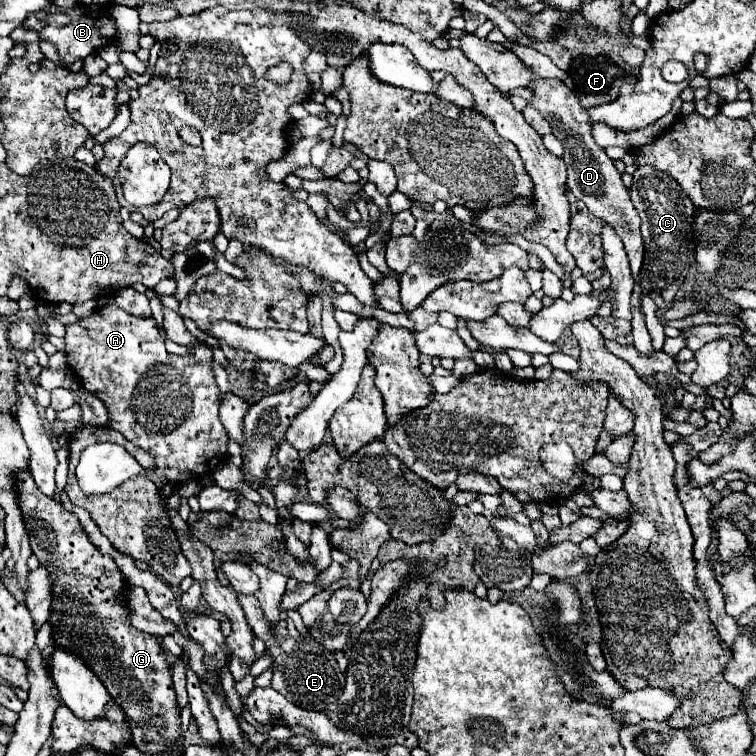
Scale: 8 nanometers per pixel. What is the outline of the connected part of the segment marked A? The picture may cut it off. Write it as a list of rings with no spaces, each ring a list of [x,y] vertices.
[[[107,304],[103,308],[97,308],[89,318],[83,318],[75,324],[67,324],[67,334],[65,334],[65,354],[67,354],[67,364],[69,368],[77,374],[81,386],[85,390],[91,390],[91,392],[97,392],[99,398],[103,400],[103,404],[107,406],[109,414],[111,414],[111,428],[113,430],[119,430],[129,442],[133,442],[135,446],[143,448],[145,452],[149,452],[157,462],[155,462],[155,468],[147,468],[145,470],[145,476],[155,480],[157,486],[159,486],[159,478],[167,478],[171,482],[185,482],[185,480],[193,480],[193,478],[199,478],[199,476],[205,476],[205,474],[211,474],[217,464],[221,464],[225,458],[227,458],[227,432],[223,428],[223,424],[219,422],[219,388],[215,384],[215,378],[213,378],[213,370],[211,370],[211,348],[207,344],[197,344],[191,352],[191,356],[173,356],[165,350],[165,344],[163,344],[163,336],[157,332],[157,322],[153,318],[135,318],[131,314],[127,314],[125,310],[121,310],[117,304]]]

